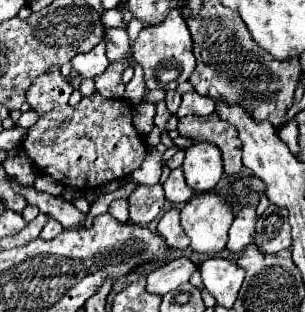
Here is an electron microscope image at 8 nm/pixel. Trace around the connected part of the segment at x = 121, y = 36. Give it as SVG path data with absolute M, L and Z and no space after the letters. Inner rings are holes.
M104 27L106 35L106 57L110 61L120 61L126 57L130 49L130 39L124 29L114 29L114 27Z

